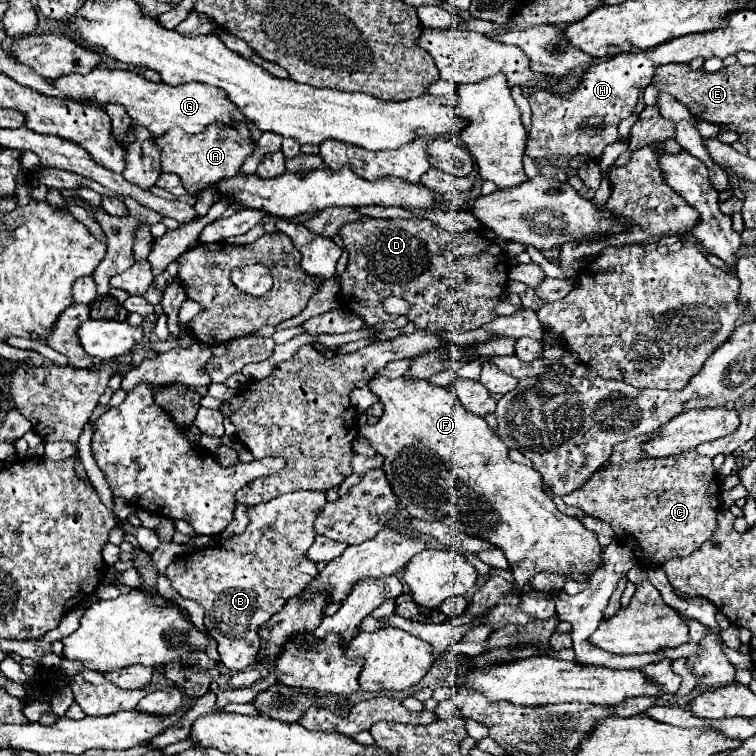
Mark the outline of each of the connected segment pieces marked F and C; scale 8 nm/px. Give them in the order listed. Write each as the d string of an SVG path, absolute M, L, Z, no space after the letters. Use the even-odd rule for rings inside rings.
M374 376L370 382L368 382L368 388L380 398L382 406L384 406L384 414L380 416L380 420L370 427L359 427L358 435L370 440L370 444L374 446L374 450L378 454L382 454L386 460L384 460L384 466L382 470L386 472L386 478L394 490L394 494L398 496L400 504L410 512L412 518L420 518L420 520L438 520L438 522L446 522L450 526L458 526L460 524L460 532L468 534L468 536L476 536L476 538L482 538L482 540L488 540L492 544L496 544L498 548L502 548L502 552L506 554L510 566L512 566L512 576L514 576L514 582L518 586L524 586L528 584L528 580L538 574L538 572L558 572L558 574L566 574L568 578L574 578L574 580L586 580L590 578L590 574L598 568L600 564L600 556L602 556L602 546L596 542L596 536L584 528L582 522L578 522L576 518L570 518L566 514L562 514L556 504L552 502L552 498L548 498L544 492L542 492L542 478L540 474L532 468L532 466L522 466L522 464L516 464L510 460L508 456L508 448L506 444L498 438L498 434L484 422L484 418L468 412L460 400L454 396L452 390L444 388L444 386L434 386L432 382L428 380L418 380L418 378L386 378L386 376Z
M654 432L616 444L608 466L602 472L596 472L582 490L576 490L576 494L566 494L562 500L568 506L576 506L586 514L602 518L614 530L616 540L628 544L638 560L650 560L652 566L660 566L670 558L692 554L702 542L706 542L716 530L716 514L722 504L720 488L714 480L716 474L712 468L712 458L700 456L694 450L672 458L646 458L642 454L642 442L652 436Z

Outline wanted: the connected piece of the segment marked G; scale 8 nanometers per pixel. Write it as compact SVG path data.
M94 68L90 74L66 74L56 80L46 80L52 82L60 92L64 92L70 98L78 98L82 102L94 102L98 106L106 104L120 104L128 116L132 118L134 126L144 126L148 132L158 138L170 128L178 126L188 134L198 134L202 132L208 124L212 122L222 122L234 126L238 120L248 122L240 110L218 90L216 86L206 86L200 82L190 82L182 86L170 86L170 84L154 84L146 80L144 76L132 72L132 70L108 70L108 68Z

